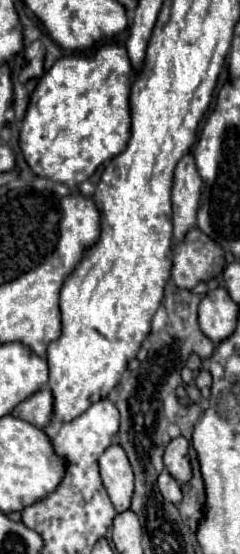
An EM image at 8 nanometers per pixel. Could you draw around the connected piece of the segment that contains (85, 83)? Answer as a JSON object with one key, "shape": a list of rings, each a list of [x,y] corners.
{"shape":[[[102,44],[90,52],[90,58],[78,54],[60,58],[42,76],[30,96],[20,128],[20,148],[36,176],[76,188],[100,164],[126,148],[130,134],[130,108],[126,104],[130,74],[132,66],[126,48],[120,44]]]}

